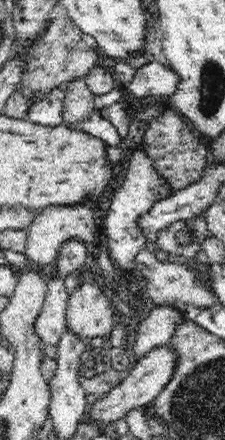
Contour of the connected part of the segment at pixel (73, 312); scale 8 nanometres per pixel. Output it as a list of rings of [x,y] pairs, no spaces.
[[[82,283],[68,298],[66,327],[72,335],[95,345],[114,327],[113,307],[98,284]]]

